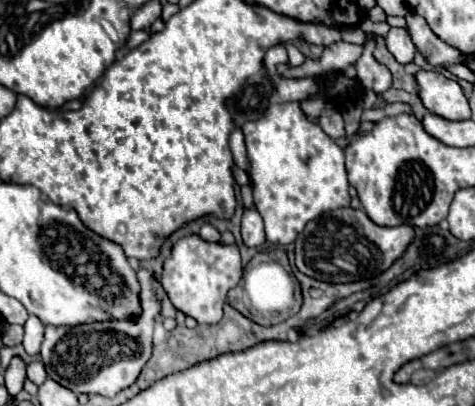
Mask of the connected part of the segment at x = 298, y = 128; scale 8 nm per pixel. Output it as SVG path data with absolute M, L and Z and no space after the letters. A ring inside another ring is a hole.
M269 103L259 119L243 125L243 133L253 201L255 207L259 201L259 213L271 243L289 245L311 219L349 205L345 153L317 123L307 121L299 103Z

